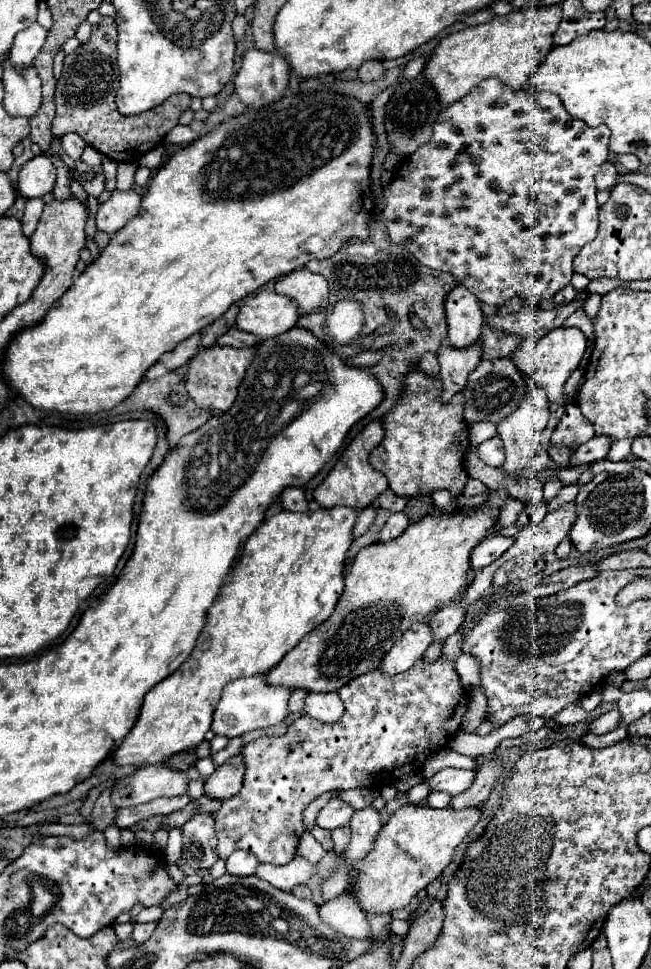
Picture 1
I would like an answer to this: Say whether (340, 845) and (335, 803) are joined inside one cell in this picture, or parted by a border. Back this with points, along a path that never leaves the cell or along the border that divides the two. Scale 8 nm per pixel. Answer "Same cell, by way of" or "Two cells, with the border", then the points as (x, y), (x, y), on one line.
Two cells, with the border (332, 832), (334, 829), (337, 829), (338, 827), (349, 824)

